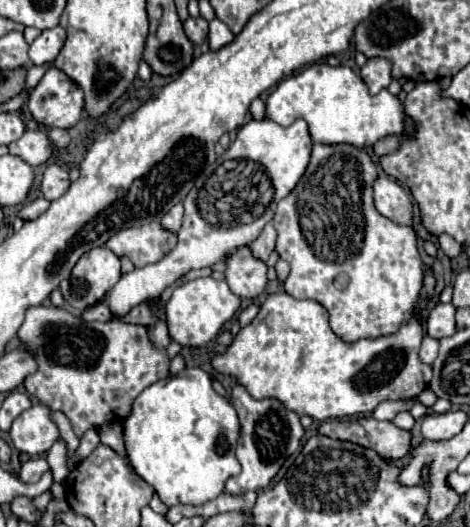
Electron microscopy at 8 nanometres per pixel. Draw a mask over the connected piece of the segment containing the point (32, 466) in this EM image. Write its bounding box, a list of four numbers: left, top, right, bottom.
[20,457,48,483]

